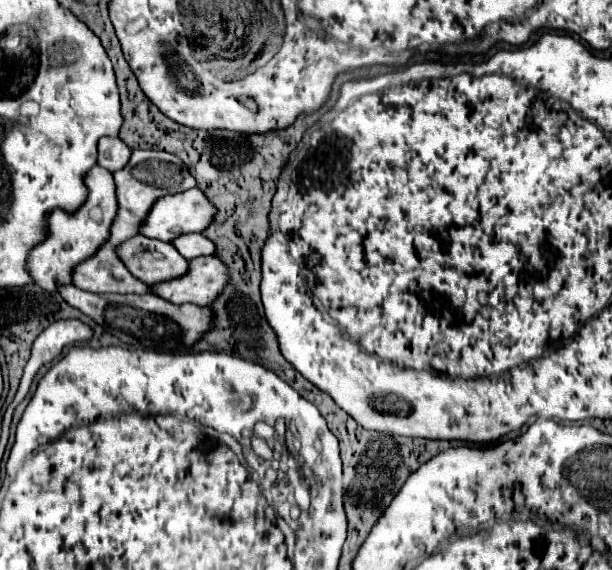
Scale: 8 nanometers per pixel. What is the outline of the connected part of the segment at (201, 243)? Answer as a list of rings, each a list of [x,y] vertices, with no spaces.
[[[198,233],[192,235],[180,235],[180,239],[172,241],[174,247],[180,251],[180,255],[184,255],[186,259],[194,259],[200,255],[214,255],[216,253],[216,245]]]

